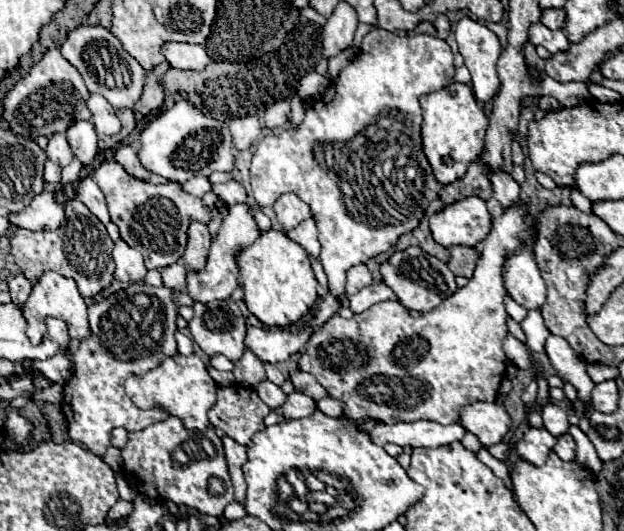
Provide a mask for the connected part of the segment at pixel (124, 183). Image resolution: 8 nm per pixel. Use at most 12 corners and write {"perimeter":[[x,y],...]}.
{"perimeter":[[103,162],[103,190],[121,238],[145,266],[175,264],[207,206],[179,182],[149,184]]}

